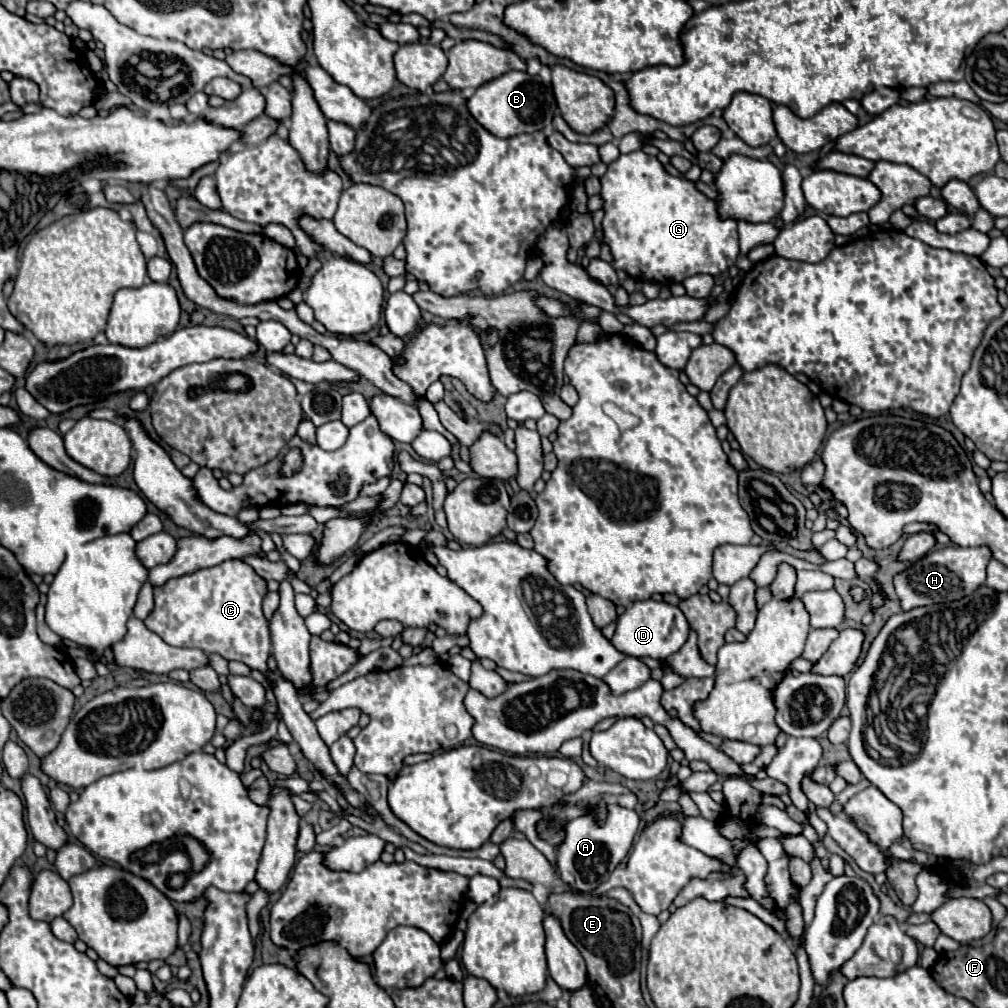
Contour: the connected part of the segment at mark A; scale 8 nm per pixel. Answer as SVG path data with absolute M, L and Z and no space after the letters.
M606 800L606 820L604 822L598 822L596 814L598 814L600 806L596 802L590 802L586 806L586 812L574 820L566 820L562 822L560 830L564 832L564 838L562 838L562 844L556 846L556 868L558 868L558 874L560 878L572 888L572 890L582 890L582 892L588 892L588 890L594 890L598 884L606 882L610 872L628 856L628 850L632 846L632 840L638 832L638 826L640 826L640 816L636 814L636 810L628 810L628 808L622 808L620 804L616 802L610 802Z

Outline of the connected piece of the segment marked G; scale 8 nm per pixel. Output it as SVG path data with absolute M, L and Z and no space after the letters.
M640 150L630 152L614 160L606 174L600 178L602 182L602 198L604 198L604 240L610 246L614 256L614 268L624 270L630 276L640 280L654 280L658 284L674 284L682 282L694 274L710 274L720 276L730 266L734 266L740 248L738 248L738 232L734 220L720 220L716 212L714 200L700 194L692 182L670 176L658 158L648 156Z

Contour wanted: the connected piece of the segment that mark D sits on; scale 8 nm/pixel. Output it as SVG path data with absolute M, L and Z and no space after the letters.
M642 600L642 602L634 602L618 618L618 628L612 636L612 644L620 652L626 652L628 656L634 658L650 656L662 662L662 670L668 670L666 664L668 656L672 656L684 646L684 642L688 640L688 632L690 632L690 624L678 606L670 606L666 602L656 602L656 600Z

